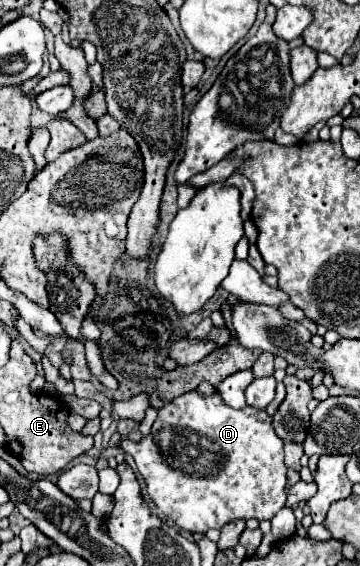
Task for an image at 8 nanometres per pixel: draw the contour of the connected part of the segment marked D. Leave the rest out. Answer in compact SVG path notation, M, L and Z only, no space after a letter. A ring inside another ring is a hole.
M188 391L160 409L148 437L144 437L140 443L134 443L130 439L122 439L120 443L120 449L134 457L138 471L146 481L148 495L156 503L158 511L174 525L190 533L222 529L234 519L272 519L286 505L284 487L288 467L284 463L284 443L276 437L272 417L266 411L258 411L252 407L232 409L222 401L220 395L202 397L196 391ZM164 427L170 427L170 441L166 441L166 445L160 445L156 435Z

